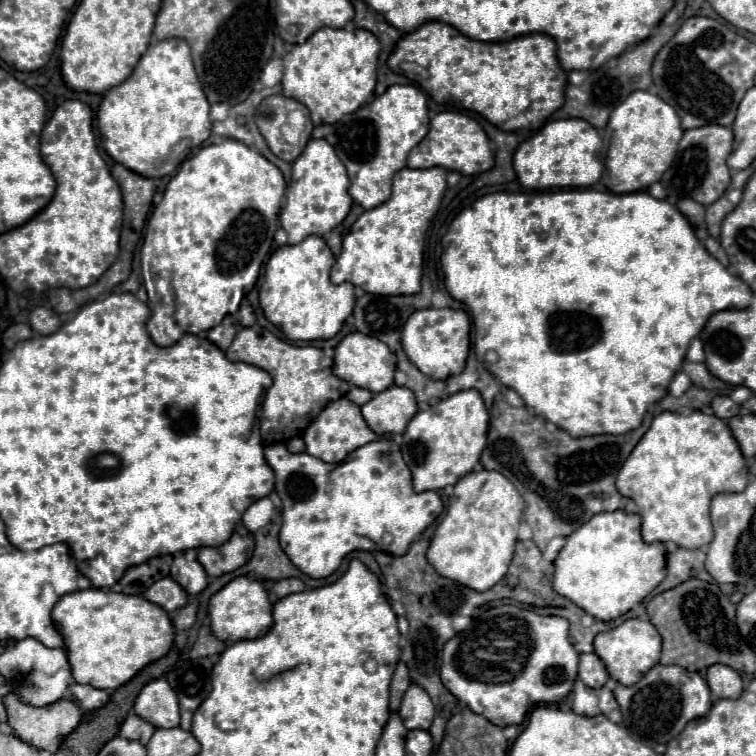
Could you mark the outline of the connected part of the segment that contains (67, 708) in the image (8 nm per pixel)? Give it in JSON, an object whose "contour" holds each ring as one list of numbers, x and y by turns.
{"contour":[[10,692,8,696,4,696,4,706,8,710,8,724,12,726,14,734,20,740,24,740,28,744,34,744,36,748,48,750,52,754,62,744,60,738,66,738,78,726,80,718,82,718,82,708,80,708,80,702,76,702,76,700,58,700,50,706,36,708,36,706,28,706,14,692]]}

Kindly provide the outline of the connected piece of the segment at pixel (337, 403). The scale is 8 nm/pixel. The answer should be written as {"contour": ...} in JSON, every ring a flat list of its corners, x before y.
{"contour":[[346,396,330,402,306,428,304,432,304,442,306,442,306,452,324,460,324,462,342,462,350,452,354,452,356,448,374,442,378,438,378,434,374,434,368,424,364,422,362,414,360,414,360,406,350,402]]}

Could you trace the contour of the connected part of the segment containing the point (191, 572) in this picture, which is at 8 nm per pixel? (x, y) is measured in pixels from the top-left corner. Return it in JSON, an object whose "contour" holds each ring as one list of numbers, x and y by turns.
{"contour":[[176,556,174,558,176,564,172,562,172,570,170,576,192,596,200,594,206,588,206,574,204,568,200,566,200,562,192,560,188,562,184,556]]}

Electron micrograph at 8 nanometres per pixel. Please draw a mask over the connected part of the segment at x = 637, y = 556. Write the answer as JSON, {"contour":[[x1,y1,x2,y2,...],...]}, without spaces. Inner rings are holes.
{"contour":[[626,510,600,512,566,538,566,544,554,560,554,566,554,590,586,610,590,616,606,622,632,610,666,578,666,546,662,542,646,544,642,540,638,514,630,514]]}

